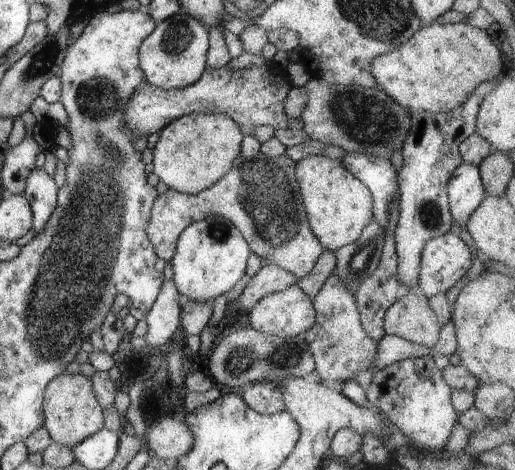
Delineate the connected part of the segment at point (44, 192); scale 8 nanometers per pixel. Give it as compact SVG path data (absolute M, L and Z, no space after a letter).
M43 167L29 172L22 195L31 204L35 235L44 230L44 225L56 206L58 189L59 186L54 183L53 176L48 175Z

